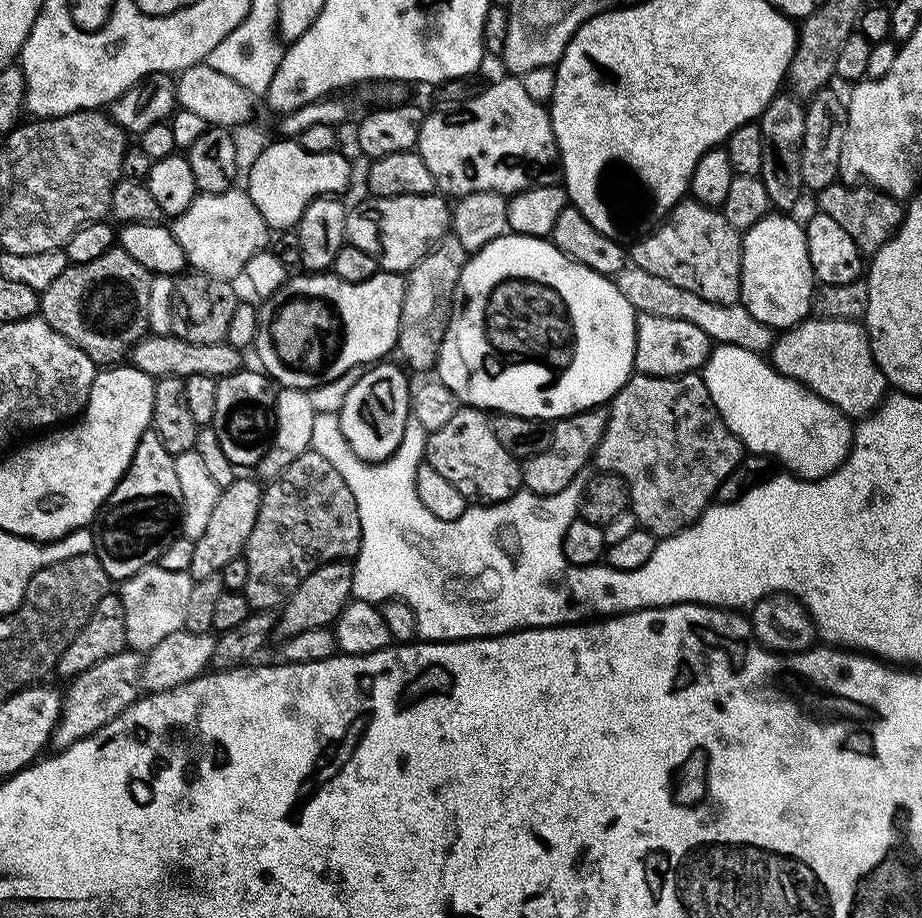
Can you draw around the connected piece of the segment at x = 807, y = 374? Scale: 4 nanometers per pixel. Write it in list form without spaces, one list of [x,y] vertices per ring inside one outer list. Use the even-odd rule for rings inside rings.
[[[809,318],[781,331],[772,343],[770,363],[783,376],[810,389],[856,422],[871,416],[890,388],[874,362],[863,323],[854,320]]]

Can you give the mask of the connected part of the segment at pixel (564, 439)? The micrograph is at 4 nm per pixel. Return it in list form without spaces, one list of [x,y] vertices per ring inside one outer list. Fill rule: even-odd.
[[[604,406],[588,408],[585,412],[575,412],[572,416],[563,416],[561,420],[555,421],[551,425],[550,446],[546,446],[542,454],[527,457],[521,463],[523,487],[539,496],[549,496],[558,494],[558,490],[566,490],[566,486],[577,480],[581,475],[579,472],[595,457],[596,447],[598,442],[602,442],[607,421],[608,409]]]

